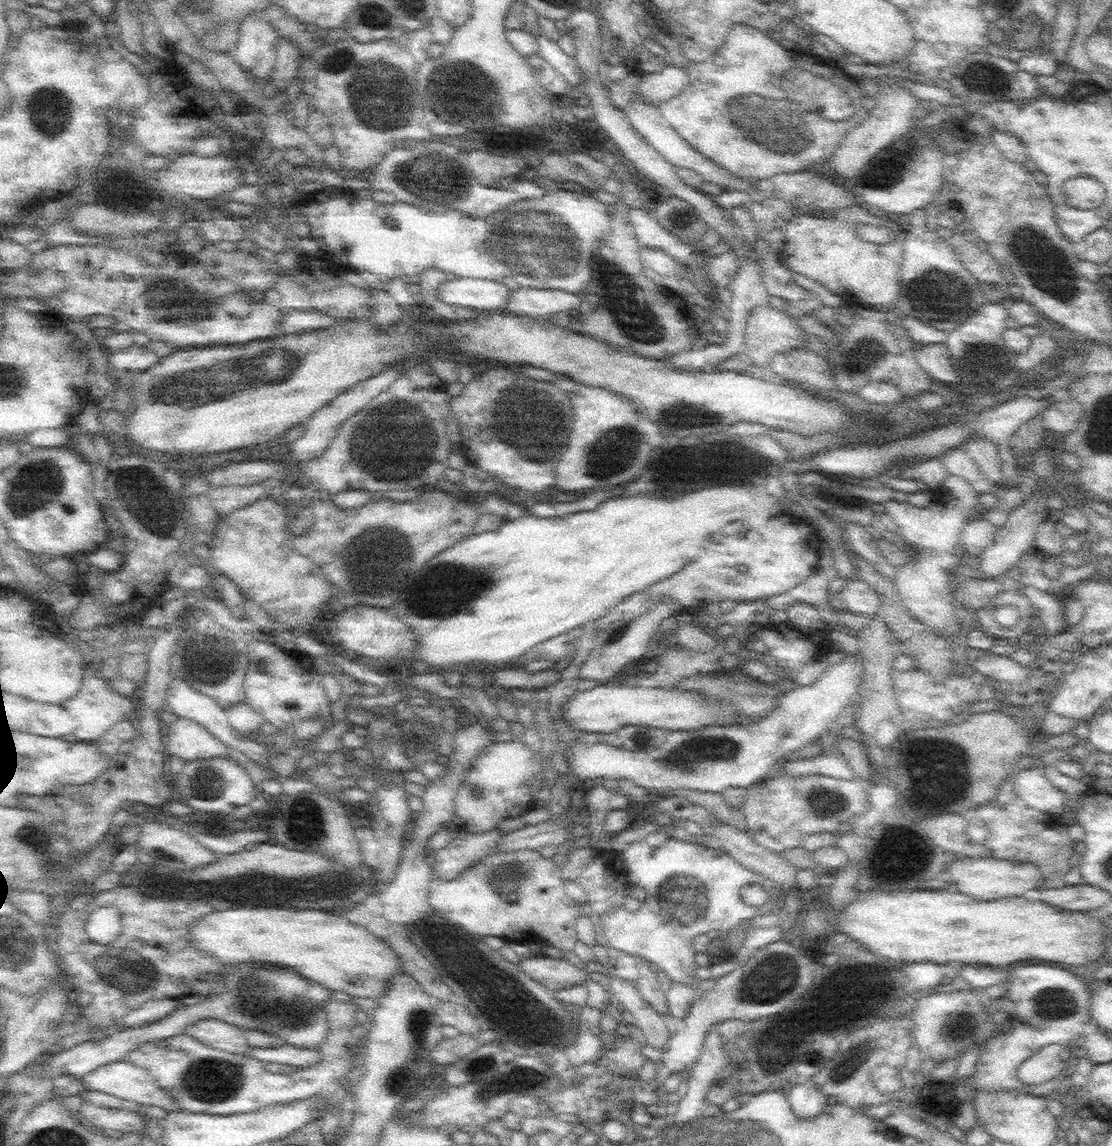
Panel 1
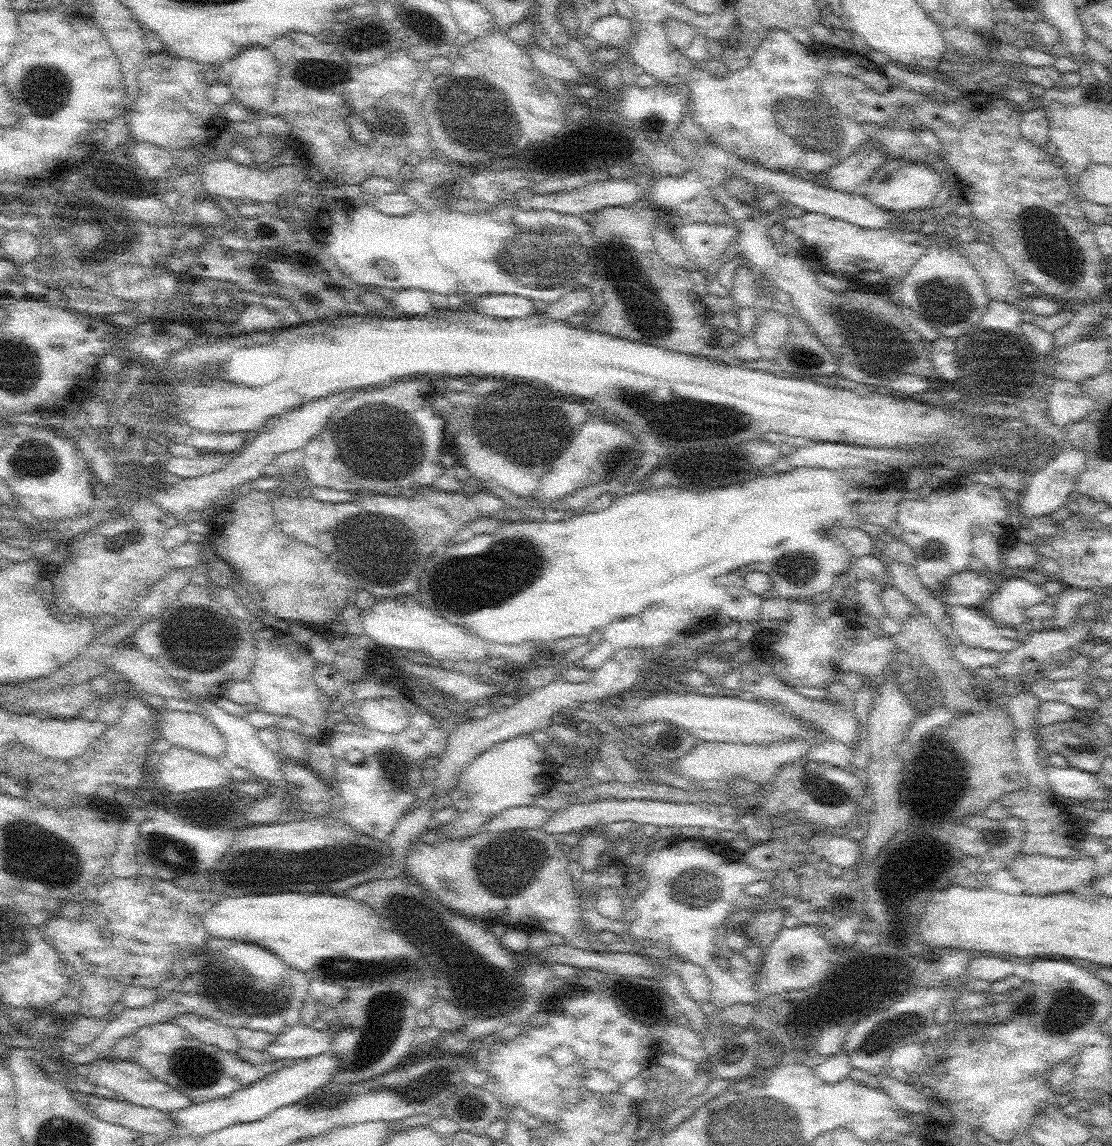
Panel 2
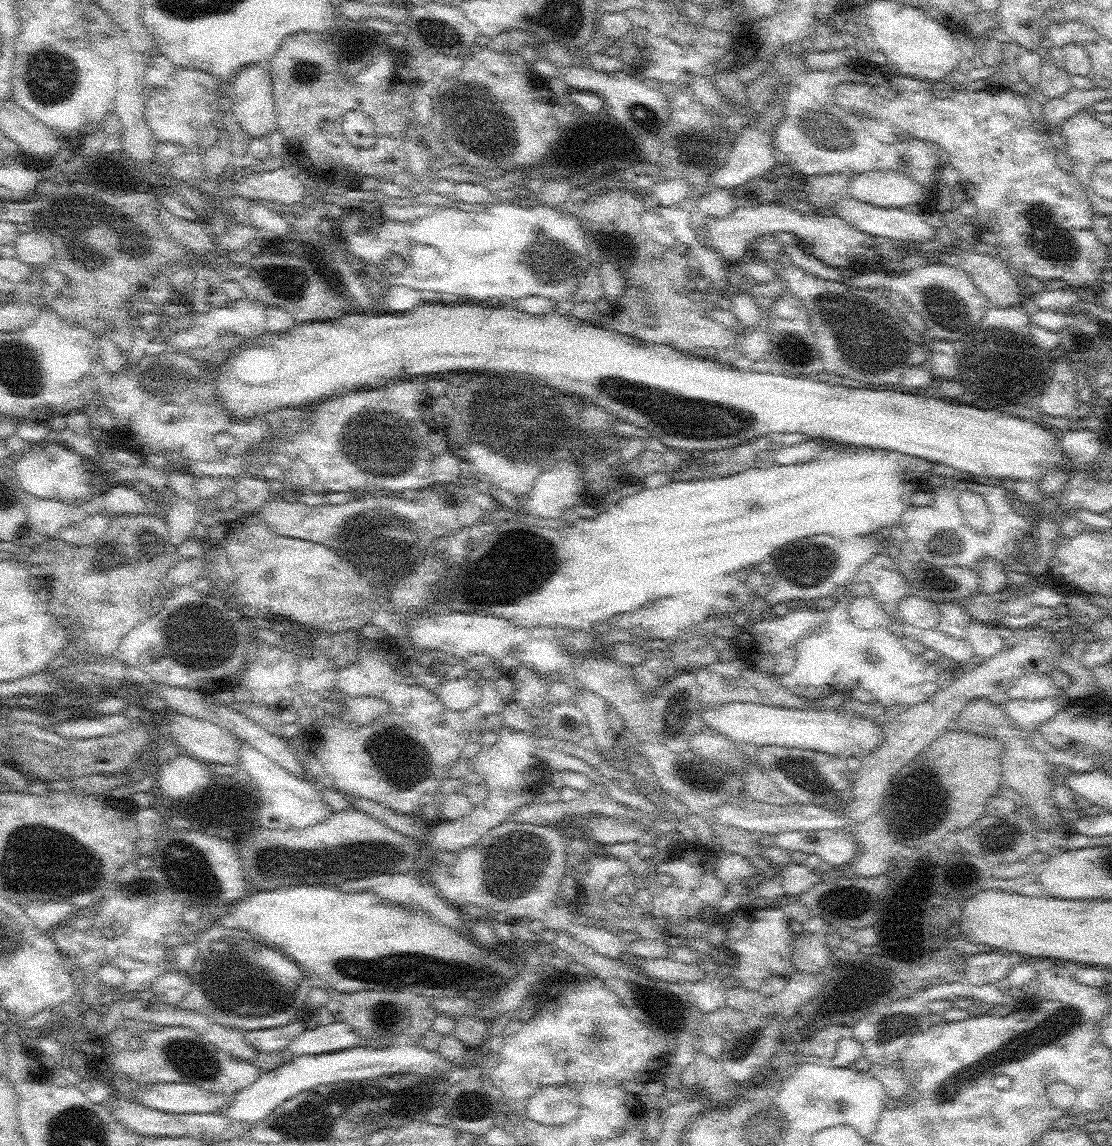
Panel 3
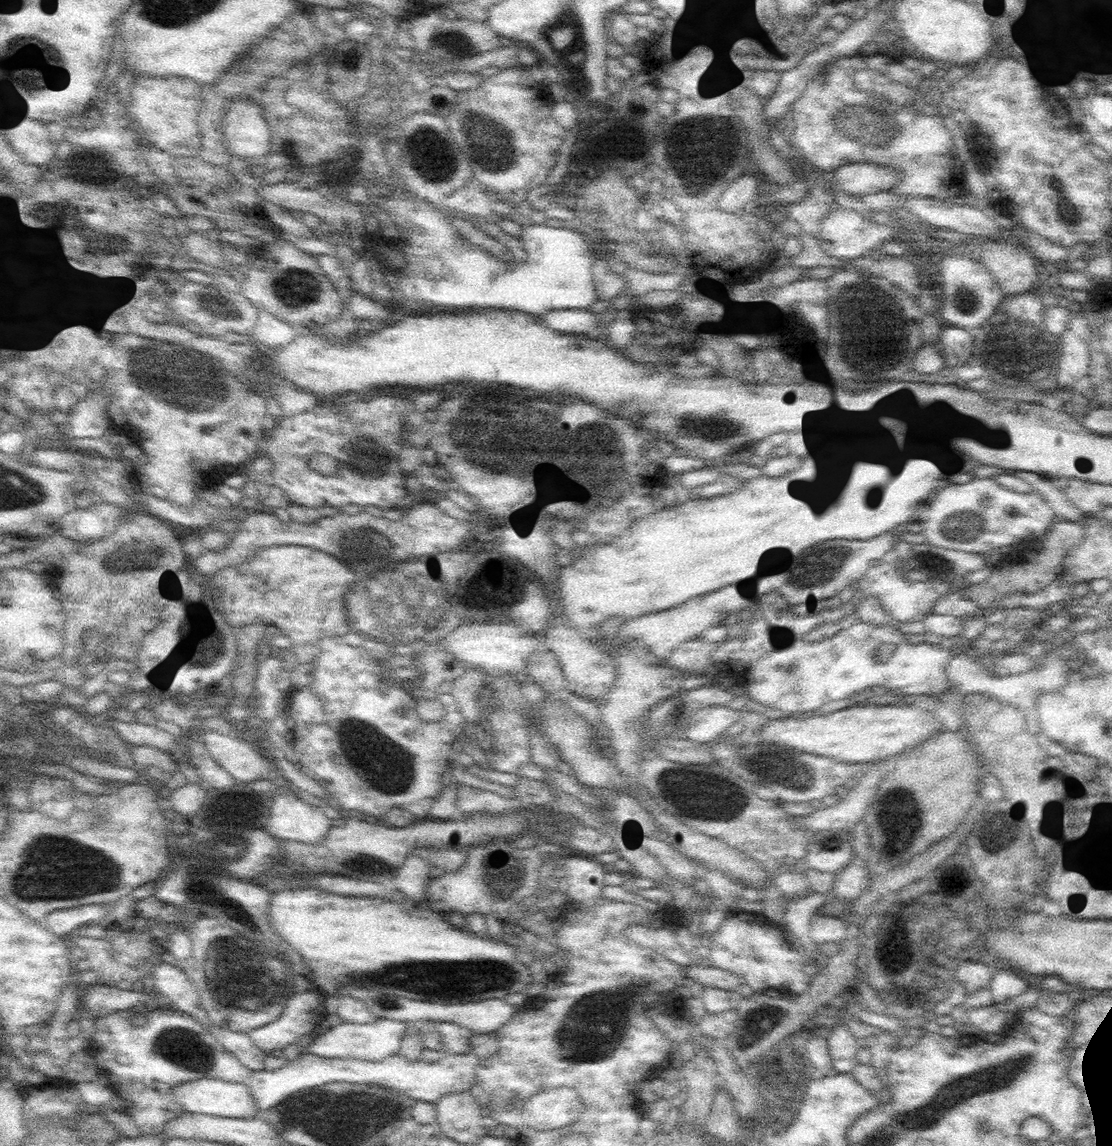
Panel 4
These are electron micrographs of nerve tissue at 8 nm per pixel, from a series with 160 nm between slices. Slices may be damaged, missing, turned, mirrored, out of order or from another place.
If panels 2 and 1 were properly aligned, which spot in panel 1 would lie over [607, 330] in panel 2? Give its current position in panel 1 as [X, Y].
[601, 324]

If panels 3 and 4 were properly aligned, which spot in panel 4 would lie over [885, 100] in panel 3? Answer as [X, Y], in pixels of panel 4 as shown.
[896, 79]

